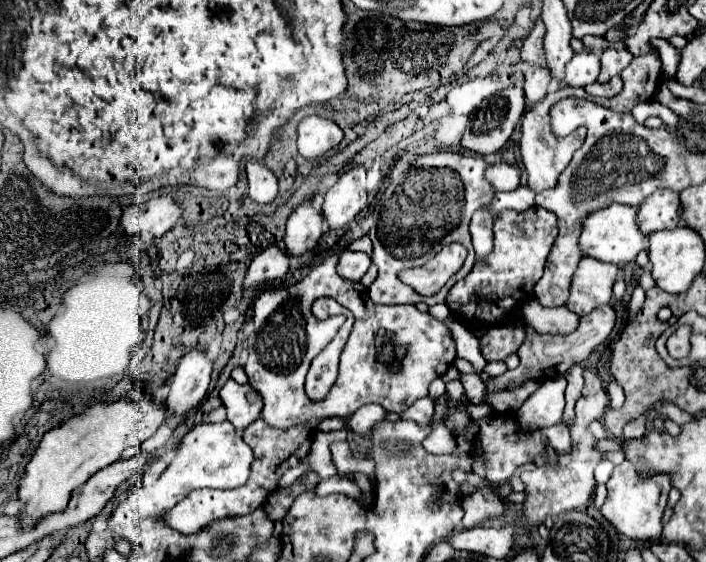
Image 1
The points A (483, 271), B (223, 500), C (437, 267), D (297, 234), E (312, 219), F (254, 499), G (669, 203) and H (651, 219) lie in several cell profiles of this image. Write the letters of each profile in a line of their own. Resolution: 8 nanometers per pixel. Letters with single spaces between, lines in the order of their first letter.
A
B F
C
D E
G H

